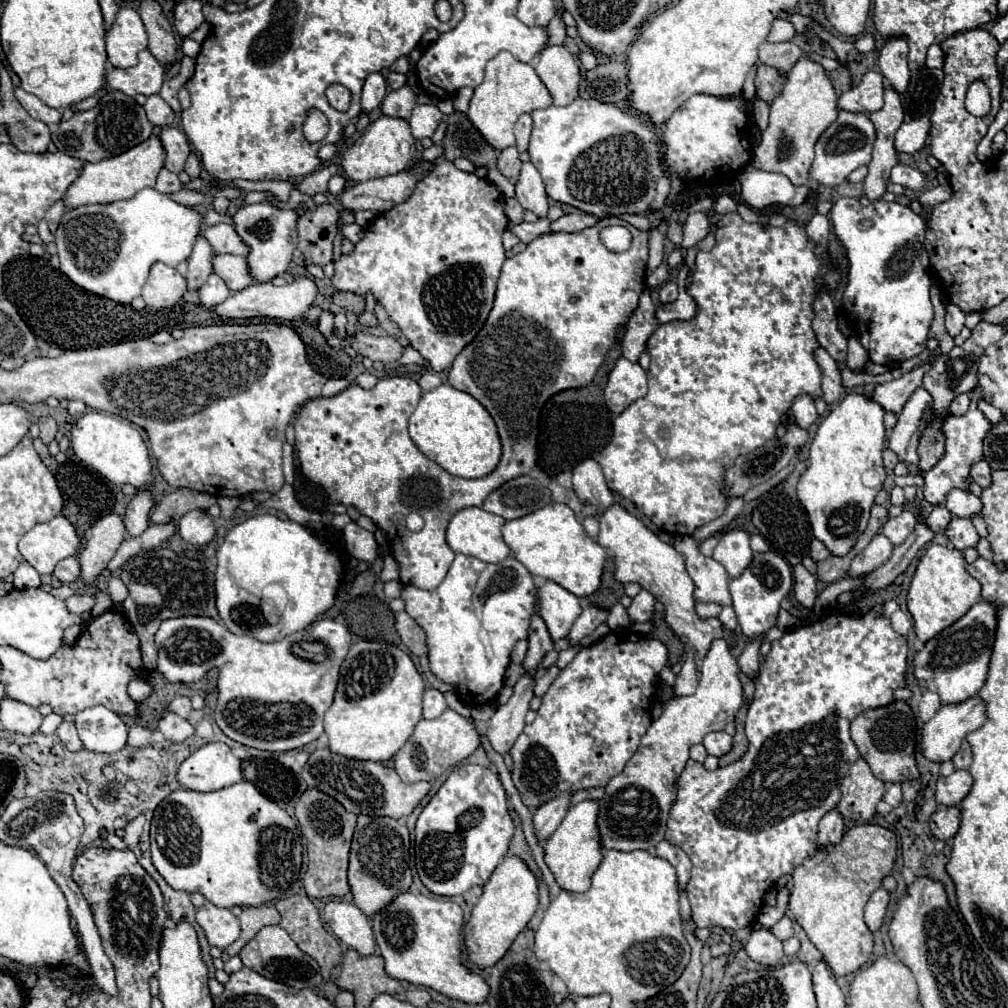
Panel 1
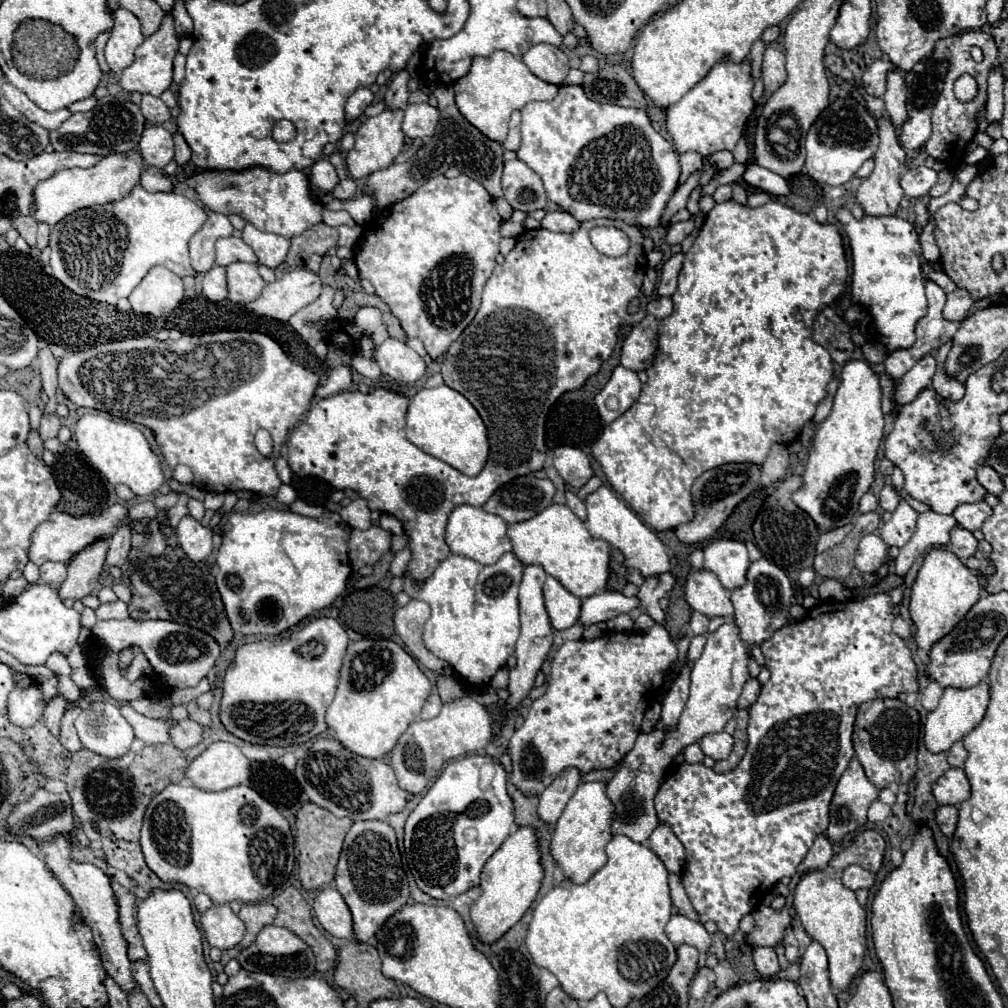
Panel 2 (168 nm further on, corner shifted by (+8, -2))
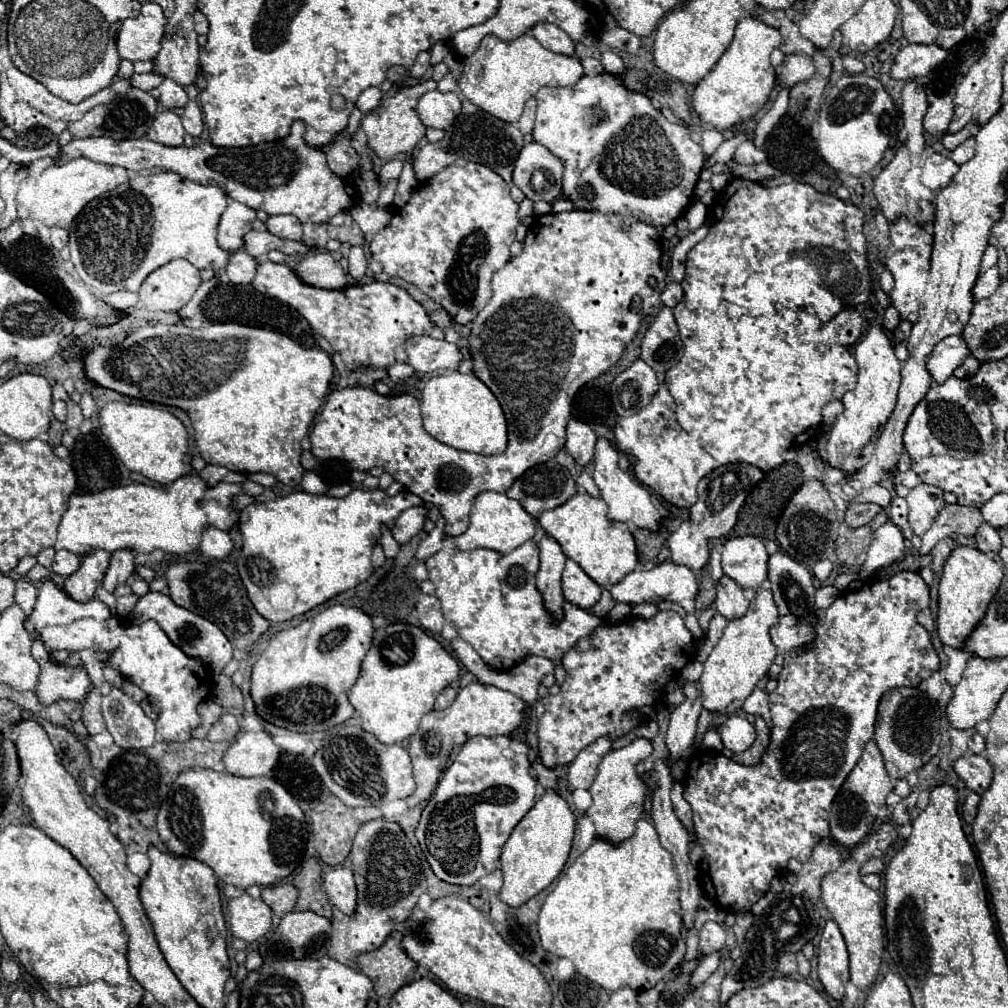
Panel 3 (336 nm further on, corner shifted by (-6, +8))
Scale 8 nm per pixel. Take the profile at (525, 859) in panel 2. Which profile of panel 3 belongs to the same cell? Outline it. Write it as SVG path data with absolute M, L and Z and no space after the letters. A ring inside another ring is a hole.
M546 792L534 804L534 808L522 818L522 822L518 822L500 854L504 884L498 896L502 902L506 902L512 908L520 908L530 898L546 890L560 876L570 852L574 820L576 818L568 810L568 804L556 792Z

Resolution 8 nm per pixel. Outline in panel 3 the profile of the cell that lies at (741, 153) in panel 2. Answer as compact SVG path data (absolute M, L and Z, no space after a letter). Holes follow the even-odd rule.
M792 52L792 54L786 54L784 58L784 64L782 64L782 70L776 78L776 84L774 84L774 90L778 88L792 88L796 82L802 82L806 78L810 78L814 74L814 66L810 62L810 58L806 54L800 54L800 52Z

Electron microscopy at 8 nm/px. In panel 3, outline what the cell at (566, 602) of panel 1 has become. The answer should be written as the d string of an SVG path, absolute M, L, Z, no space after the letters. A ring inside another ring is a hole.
M566 560L566 568L562 574L562 592L568 604L590 610L600 600L602 588L592 578L588 578L576 562Z

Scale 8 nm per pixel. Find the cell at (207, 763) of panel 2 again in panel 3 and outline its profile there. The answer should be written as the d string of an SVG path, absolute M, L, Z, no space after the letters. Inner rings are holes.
M238 732L222 756L222 766L234 776L268 776L278 756L266 732Z

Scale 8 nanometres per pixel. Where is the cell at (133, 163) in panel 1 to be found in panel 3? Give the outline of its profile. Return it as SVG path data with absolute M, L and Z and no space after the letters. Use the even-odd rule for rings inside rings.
M74 158L62 166L50 166L46 168L34 186L22 186L18 200L30 210L30 218L46 224L46 226L68 226L74 216L88 204L92 198L106 194L108 190L118 188L120 184L128 182L128 170L122 170L122 166L114 164L100 164L92 162L88 158Z

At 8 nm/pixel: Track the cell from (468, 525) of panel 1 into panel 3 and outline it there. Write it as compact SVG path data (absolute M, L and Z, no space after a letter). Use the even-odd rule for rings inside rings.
M480 492L474 500L474 510L470 516L468 530L462 536L452 538L452 542L462 550L488 548L488 550L496 550L500 554L508 554L516 546L520 546L522 542L526 542L534 536L536 524L532 524L532 522L534 522L534 518L520 506L518 500L510 500L506 494L500 494L500 492Z

